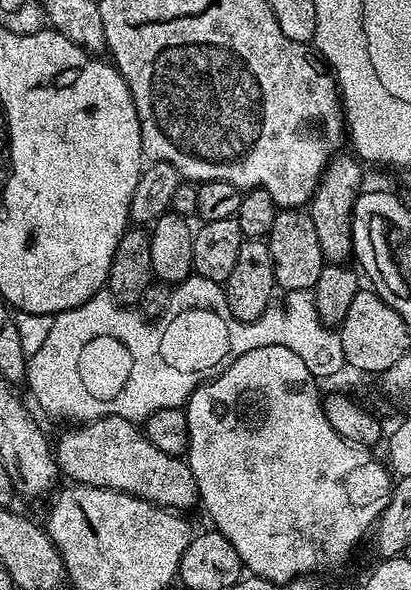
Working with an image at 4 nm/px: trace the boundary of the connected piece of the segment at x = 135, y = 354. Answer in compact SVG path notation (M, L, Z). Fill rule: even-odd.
M191 273L189 277L183 279L181 283L173 288L172 295L175 300L182 299L182 308L178 312L175 310L165 321L147 321L137 310L118 303L110 295L109 290L106 289L97 291L92 298L84 301L84 305L80 305L76 309L61 311L60 314L53 316L49 320L50 328L47 329L46 336L42 339L42 344L35 351L33 348L26 365L24 383L25 386L30 386L30 391L34 394L35 401L48 414L55 415L58 419L74 419L70 421L78 425L91 423L93 419L103 419L104 417L124 417L131 421L145 421L149 415L156 413L156 409L182 407L186 400L190 398L191 393L201 383L205 383L208 379L215 379L217 375L224 373L224 369L228 369L228 365L232 365L232 361L236 361L236 357L244 357L244 353L248 353L248 349L260 349L263 345L284 345L284 349L292 349L292 353L300 353L300 361L304 361L304 365L308 365L308 373L312 373L314 378L319 381L325 381L325 379L332 378L333 375L340 374L346 367L344 345L340 345L340 337L337 330L325 327L320 321L320 313L316 311L316 301L310 291L285 292L281 296L283 298L282 300L279 298L277 301L271 302L270 308L256 321L252 321L251 323L245 323L236 317L232 317L232 309L228 309L228 301L226 300L223 284L216 281L208 281L208 277L200 277Z

